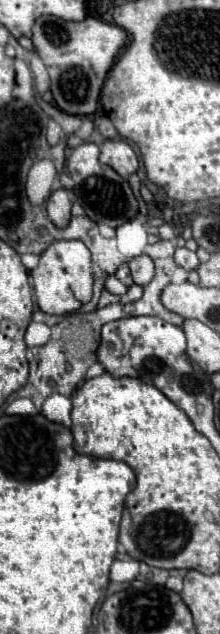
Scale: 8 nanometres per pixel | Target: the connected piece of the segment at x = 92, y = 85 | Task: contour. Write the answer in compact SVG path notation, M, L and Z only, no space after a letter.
M41 16L33 26L31 40L37 54L47 66L55 104L67 114L87 116L95 112L105 76L119 50L127 46L129 36L123 28L107 24L93 16L87 16L81 22L67 22L57 16Z

